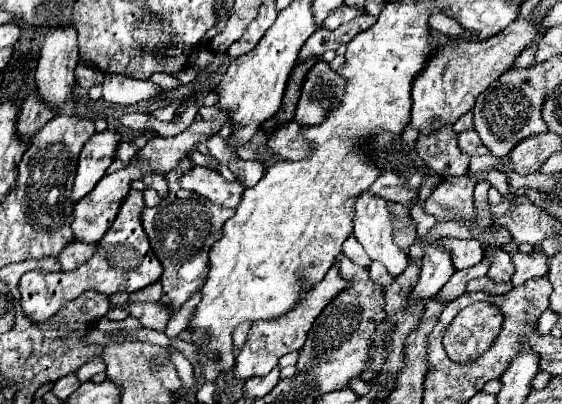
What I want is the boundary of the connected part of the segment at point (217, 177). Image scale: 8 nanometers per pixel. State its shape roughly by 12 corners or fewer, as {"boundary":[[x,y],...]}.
{"boundary":[[205,166],[179,178],[183,190],[209,202],[235,208],[243,184],[227,182]]}

